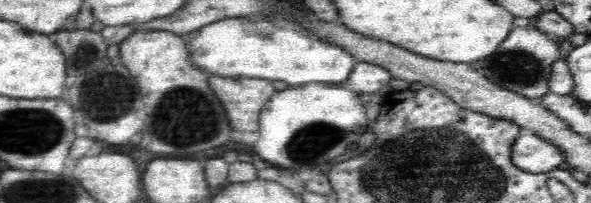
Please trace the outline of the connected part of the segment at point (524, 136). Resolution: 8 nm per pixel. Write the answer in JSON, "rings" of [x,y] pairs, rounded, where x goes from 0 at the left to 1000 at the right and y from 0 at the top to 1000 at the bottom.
{"rings":[[[885,631],[866,714],[866,793],[892,852],[917,857],[958,818],[961,754],[948,709]]]}

